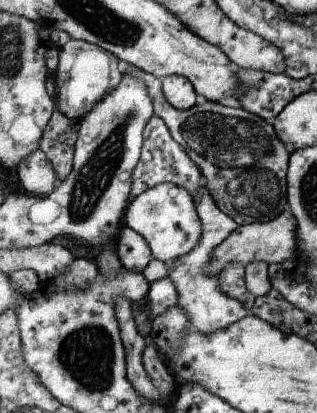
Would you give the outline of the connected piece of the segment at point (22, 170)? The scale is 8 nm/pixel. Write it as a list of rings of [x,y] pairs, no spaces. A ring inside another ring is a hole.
[[[41,149],[25,157],[17,167],[17,175],[20,177],[21,185],[33,193],[33,195],[46,195],[53,193],[56,188],[57,175],[53,164]]]

